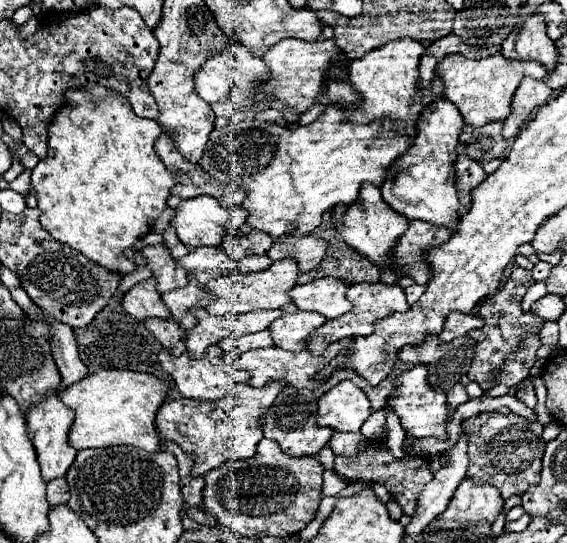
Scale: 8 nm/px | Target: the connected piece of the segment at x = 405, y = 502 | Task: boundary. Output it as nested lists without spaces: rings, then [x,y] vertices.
[[[371,440],[367,450],[353,456],[353,458],[347,458],[347,456],[337,456],[335,458],[335,472],[343,478],[349,478],[349,480],[373,480],[377,484],[385,484],[389,494],[393,498],[397,498],[399,506],[403,508],[403,512],[407,516],[413,516],[415,514],[415,506],[417,506],[417,496],[419,492],[423,490],[423,486],[427,482],[433,480],[433,474],[431,474],[431,468],[429,468],[429,460],[427,458],[421,458],[417,456],[415,452],[411,450],[405,450],[405,458],[403,460],[395,460],[387,448],[387,442],[385,440]]]

